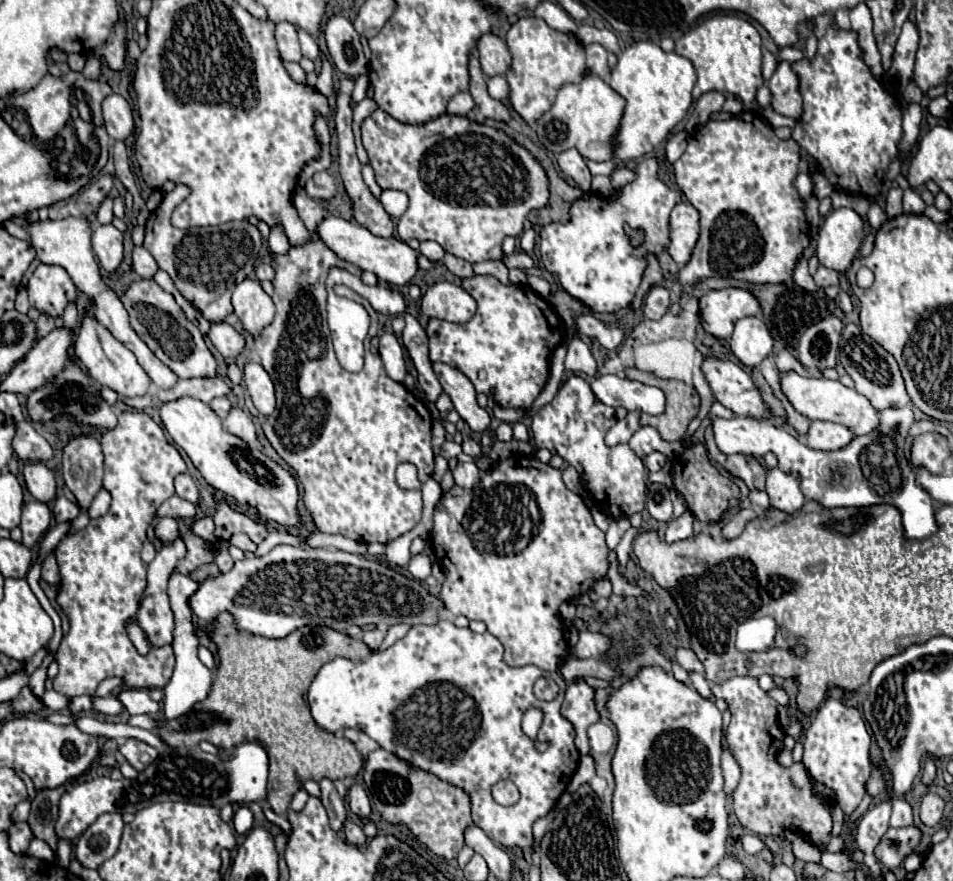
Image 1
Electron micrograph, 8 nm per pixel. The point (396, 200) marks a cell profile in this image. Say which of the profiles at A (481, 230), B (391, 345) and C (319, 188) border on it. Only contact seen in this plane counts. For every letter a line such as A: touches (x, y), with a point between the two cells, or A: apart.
A: touches (407, 197)
B: apart
C: apart

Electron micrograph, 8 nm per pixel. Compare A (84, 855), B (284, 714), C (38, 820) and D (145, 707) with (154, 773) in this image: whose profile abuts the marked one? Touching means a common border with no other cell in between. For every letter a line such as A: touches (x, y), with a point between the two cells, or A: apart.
A: touches (95, 820)
B: touches (268, 762)
C: touches (57, 815)
D: apart

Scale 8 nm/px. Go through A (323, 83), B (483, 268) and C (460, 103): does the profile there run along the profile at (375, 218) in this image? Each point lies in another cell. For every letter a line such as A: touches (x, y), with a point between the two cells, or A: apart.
A: touches (336, 89)
B: apart
C: apart

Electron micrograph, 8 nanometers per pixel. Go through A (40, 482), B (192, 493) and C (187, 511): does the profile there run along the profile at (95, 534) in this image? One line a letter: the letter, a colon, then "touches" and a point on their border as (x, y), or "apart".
A: apart
B: touches (174, 479)
C: touches (162, 503)

